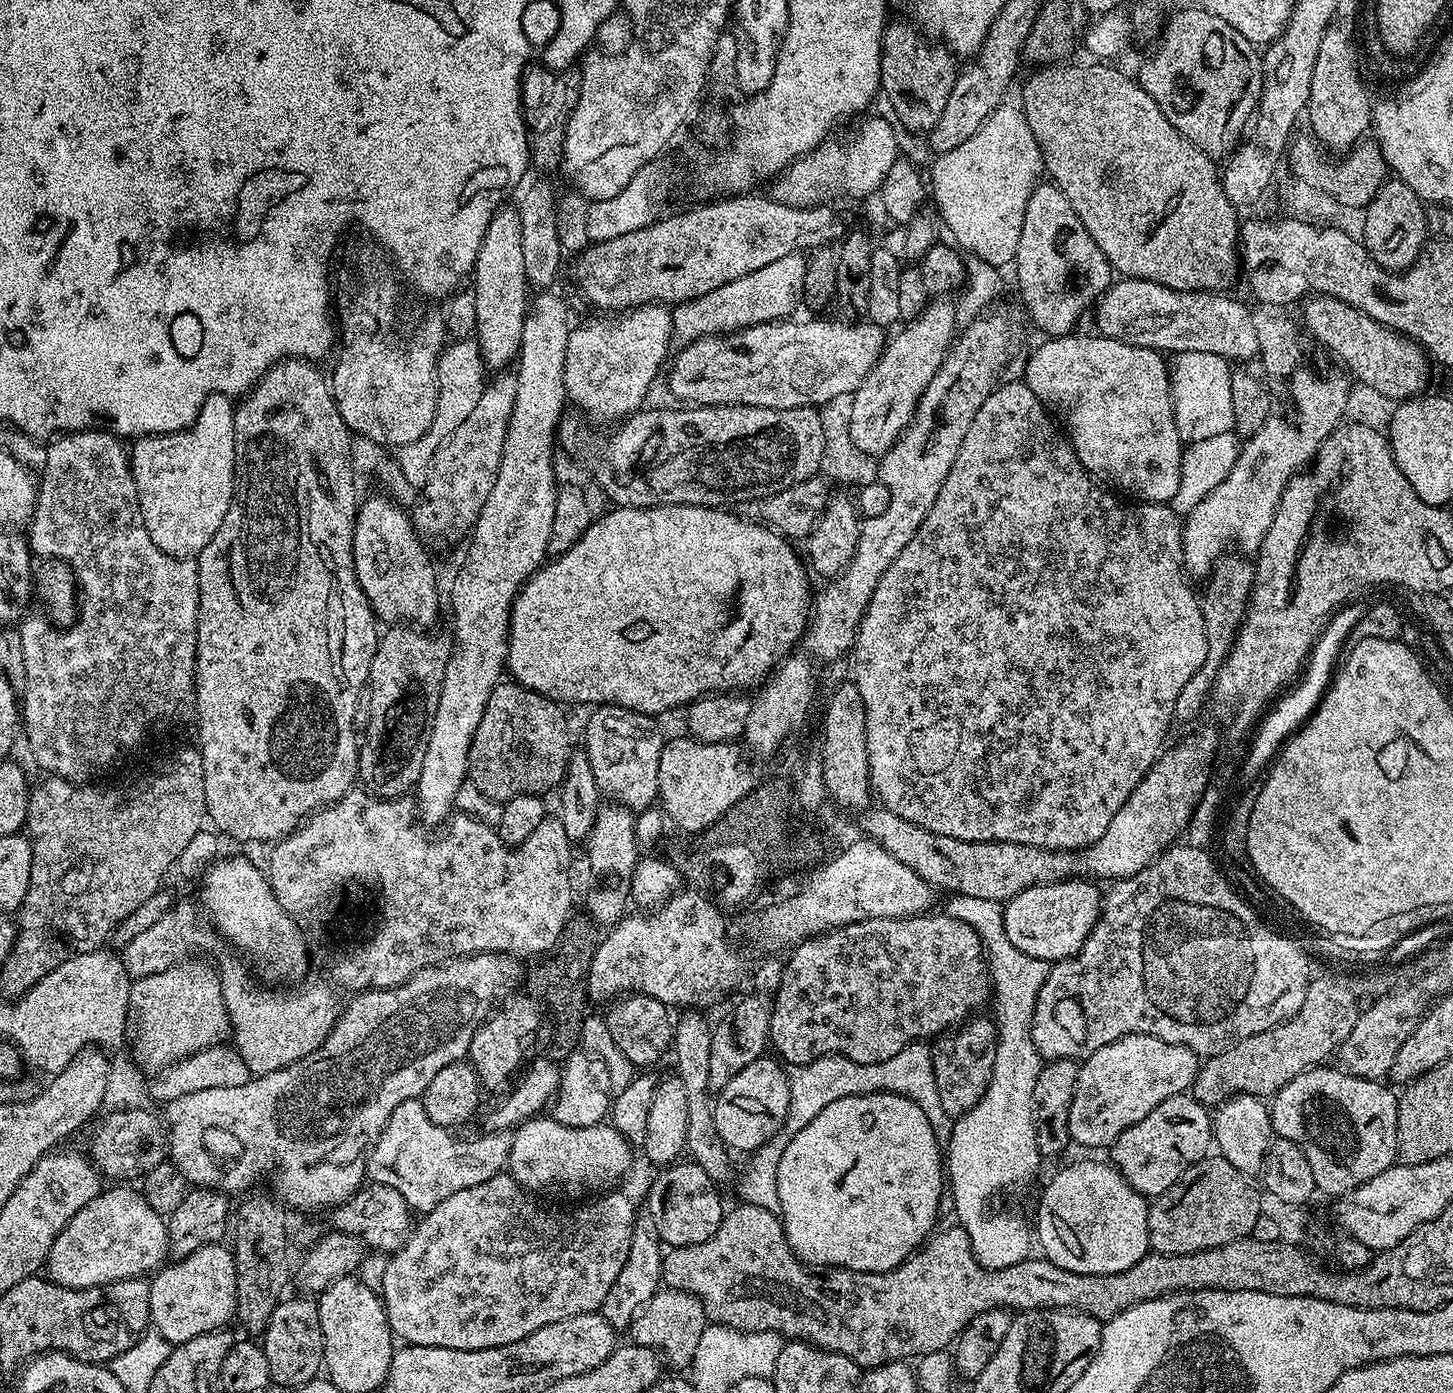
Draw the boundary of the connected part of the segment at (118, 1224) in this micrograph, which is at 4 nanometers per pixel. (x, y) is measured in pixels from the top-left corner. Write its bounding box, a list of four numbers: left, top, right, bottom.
[46,1186,169,1288]

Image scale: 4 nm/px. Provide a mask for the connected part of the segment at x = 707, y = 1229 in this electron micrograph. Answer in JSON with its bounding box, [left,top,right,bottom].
[648,1162,726,1248]

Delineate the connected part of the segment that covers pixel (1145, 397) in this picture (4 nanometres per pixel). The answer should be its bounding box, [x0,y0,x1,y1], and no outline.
[1023,334,1182,504]

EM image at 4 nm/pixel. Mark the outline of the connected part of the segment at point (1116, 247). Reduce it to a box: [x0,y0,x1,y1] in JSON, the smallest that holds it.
[1020,62,1242,292]

